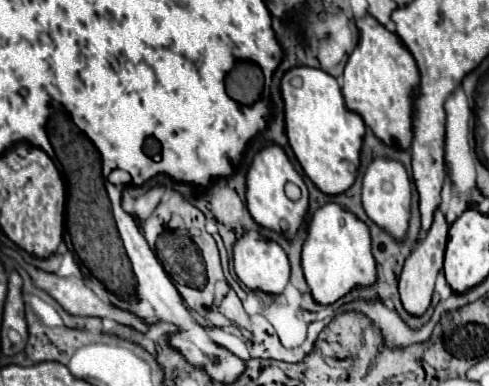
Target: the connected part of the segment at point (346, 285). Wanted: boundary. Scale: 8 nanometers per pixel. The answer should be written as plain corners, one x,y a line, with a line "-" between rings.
339,204
321,206
311,218
309,236
301,252
301,266
313,300
323,306
335,304
353,288
373,286
377,280
377,268
371,254
369,228

